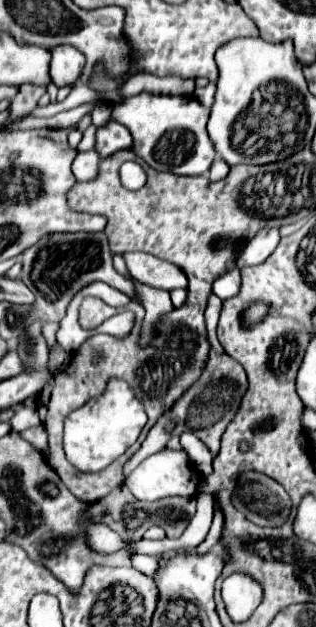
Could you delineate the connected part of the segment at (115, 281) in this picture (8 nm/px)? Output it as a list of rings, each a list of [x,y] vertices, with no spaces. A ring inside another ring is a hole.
[[[105,232],[95,234],[53,234],[39,240],[33,248],[23,252],[23,280],[35,292],[35,308],[29,308],[25,318],[17,316],[17,322],[59,322],[67,310],[71,298],[95,280],[103,280],[113,288],[125,292],[133,302],[141,302],[137,296],[135,280],[119,274],[111,262],[113,254]]]

